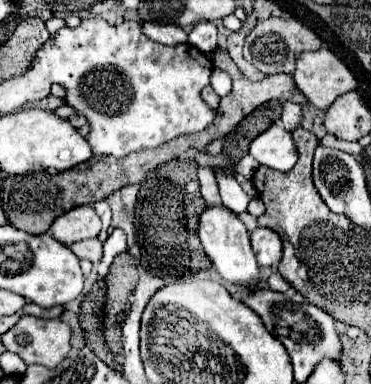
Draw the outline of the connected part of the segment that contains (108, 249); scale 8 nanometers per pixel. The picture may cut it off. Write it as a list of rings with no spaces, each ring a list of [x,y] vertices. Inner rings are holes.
[[[116,228],[103,245],[103,259],[97,269],[99,277],[105,277],[105,266],[110,266],[112,259],[126,250],[128,250],[126,233],[123,229]]]

